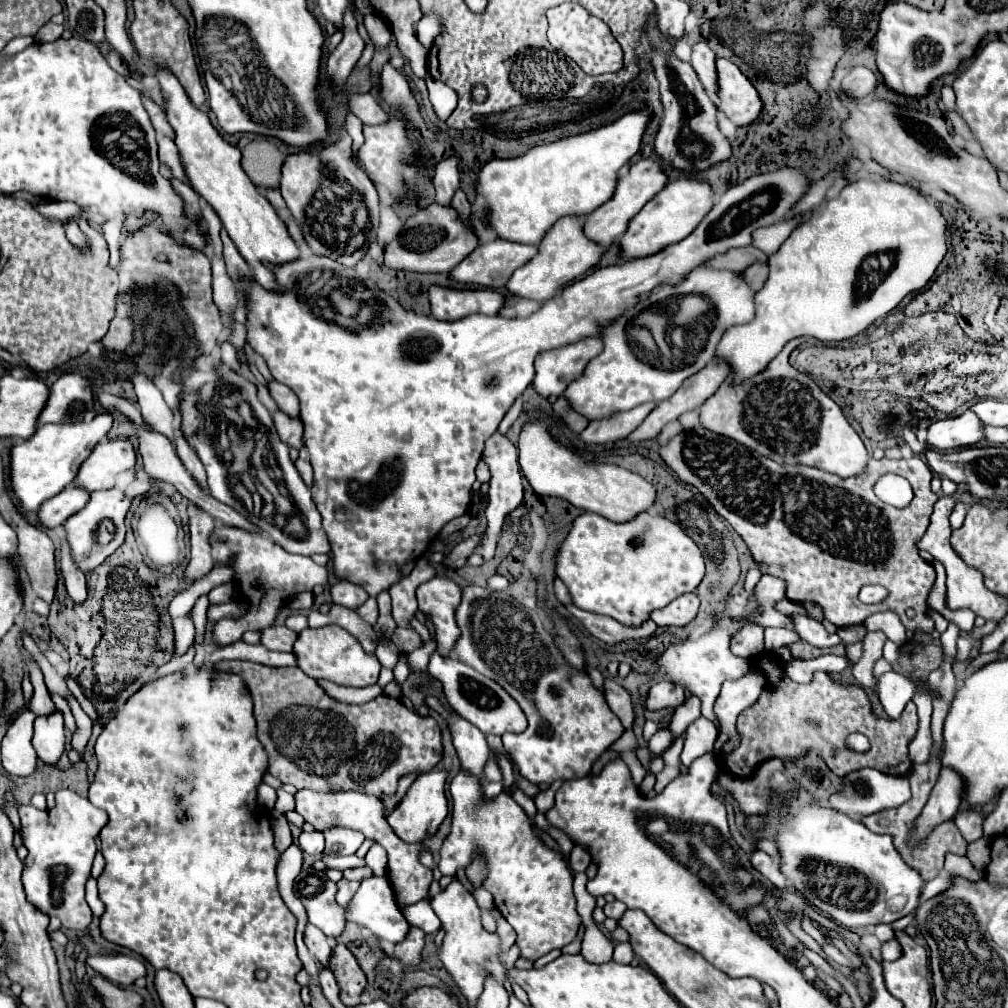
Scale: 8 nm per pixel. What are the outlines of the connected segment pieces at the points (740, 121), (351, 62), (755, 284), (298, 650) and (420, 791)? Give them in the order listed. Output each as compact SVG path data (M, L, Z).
M717 59L719 109L739 127L753 123L761 113L761 99L751 81L729 59Z
M353 5L343 15L343 27L345 27L343 41L335 47L335 51L327 59L327 77L335 85L345 83L345 79L349 77L351 69L355 67L355 63L359 61L359 57L365 49L365 41L357 33L357 19L355 19Z
M754 263L748 267L743 273L743 278L748 285L755 291L759 291L765 284L769 274L769 268L762 263Z
M325 625L319 629L305 629L293 649L299 667L313 679L323 677L345 687L369 687L377 683L381 663L375 653L367 653L355 637L339 625Z
M429 771L425 775L419 775L415 779L415 783L409 787L405 799L399 803L399 807L387 817L387 823L391 825L391 829L395 831L397 837L401 837L405 843L421 843L427 837L433 837L439 829L439 825L443 823L443 819L449 813L449 801L447 801L447 793L445 793L445 785L447 785L447 771Z

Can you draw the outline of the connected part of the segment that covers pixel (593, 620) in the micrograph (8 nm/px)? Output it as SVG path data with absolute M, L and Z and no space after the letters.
M567 605L567 609L585 625L585 629L593 637L601 639L607 645L617 645L617 643L627 641L627 639L645 639L645 637L651 637L657 631L655 621L651 621L651 619L643 621L639 627L627 627L627 625L619 623L617 619L611 619L611 617L599 615L599 613L583 611L575 605Z

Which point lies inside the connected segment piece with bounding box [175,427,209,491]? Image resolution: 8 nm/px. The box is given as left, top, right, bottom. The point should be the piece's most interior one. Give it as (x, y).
(186, 453)

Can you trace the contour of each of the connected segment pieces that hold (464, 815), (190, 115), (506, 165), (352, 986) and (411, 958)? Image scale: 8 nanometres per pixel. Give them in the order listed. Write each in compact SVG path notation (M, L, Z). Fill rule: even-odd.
M459 771L451 785L453 797L453 827L439 851L439 871L455 875L459 867L471 863L473 851L479 847L487 859L487 879L483 887L493 895L497 909L517 931L517 949L521 959L537 961L553 949L569 945L579 927L581 917L575 909L573 873L565 857L549 849L533 829L531 819L507 793L493 801L483 801L481 785L465 771Z
M159 69L157 81L161 91L167 95L167 119L171 127L175 129L175 145L179 147L181 161L185 165L187 177L191 187L217 211L217 215L223 221L223 227L227 229L231 241L235 243L237 251L243 255L243 259L253 269L255 281L267 289L277 291L277 279L269 267L263 265L263 261L271 265L283 265L299 259L299 247L291 239L287 225L279 219L273 205L257 191L257 187L251 183L251 179L241 171L239 163L239 149L229 145L217 129L211 125L207 113L193 107L189 97L185 95L181 83L177 81L171 71Z
M643 109L629 111L599 129L535 145L521 157L491 159L477 181L477 195L487 199L489 227L503 239L537 245L557 219L593 213L613 197L619 169L639 153L649 119Z
M339 943L333 949L329 967L331 967L331 971L333 971L333 975L341 987L341 1001L347 1007L359 1005L361 1003L359 997L367 985L367 977L365 977L363 969L359 967L355 955L347 949L347 945Z
M411 927L407 939L403 943L395 945L393 957L399 959L405 967L407 965L417 965L421 961L421 949L423 949L423 937L425 933L417 927Z

